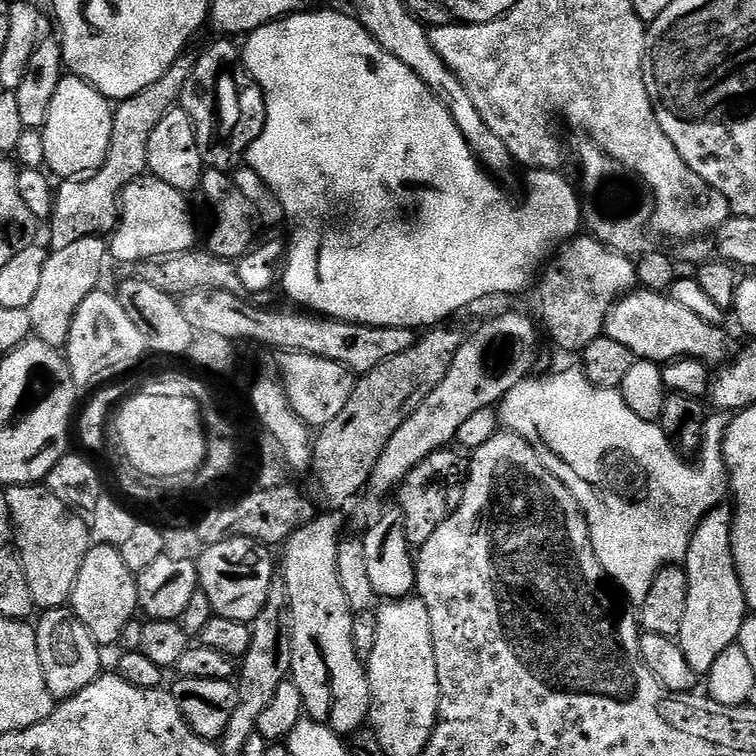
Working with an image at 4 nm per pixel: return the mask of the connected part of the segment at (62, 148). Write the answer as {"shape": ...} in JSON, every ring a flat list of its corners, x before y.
{"shape":[[71,74,61,76,42,129,47,171,56,178,80,178,103,166,110,150,113,111,109,100,83,78]]}

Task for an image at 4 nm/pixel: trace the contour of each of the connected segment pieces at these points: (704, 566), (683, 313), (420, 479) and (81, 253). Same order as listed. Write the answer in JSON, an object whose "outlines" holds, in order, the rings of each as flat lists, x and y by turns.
{"outlines":[[[727,506,710,509,694,530,682,561,684,573,688,576,688,593,686,618,682,618,678,643,696,674,709,672,718,654,739,641,749,611,732,553,732,513,733,509]],[[633,290,627,296,621,296,610,314,606,314,603,335,614,338,614,342,622,342,622,346,626,346,638,360,652,360,663,366,670,360,689,356,703,360,709,366,720,366,730,356,728,340,722,329,720,324,706,322,698,318,698,314,686,310,686,306,674,302,670,294]],[[452,446,441,448,427,456,420,464,413,466,408,472,408,477,401,482,398,489,400,495,398,507,400,513,404,515,404,529,409,544,413,546,424,544,430,538,430,534,438,530,438,526,450,511,448,491,455,486,456,475,459,472,461,475,465,464,466,456,463,451]],[[79,236,70,242,70,246,48,252,48,261,42,266,42,278,38,278,38,290,34,290,34,302,30,302,27,309,35,339,59,349,67,345,78,306,82,306,89,294,101,287,104,256,106,260,106,244,102,241,100,236]]]}

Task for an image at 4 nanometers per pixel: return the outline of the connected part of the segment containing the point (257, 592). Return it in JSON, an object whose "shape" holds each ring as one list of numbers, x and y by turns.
{"shape":[[231,536,225,540,220,540,216,544,208,544,205,552,198,556,198,567,200,569,200,587,208,598,210,606,215,615,222,618,237,620,243,624,255,620,266,606,266,598,270,594,270,586,274,579,272,573,272,556,269,545,261,544,259,540,251,540,245,536]]}

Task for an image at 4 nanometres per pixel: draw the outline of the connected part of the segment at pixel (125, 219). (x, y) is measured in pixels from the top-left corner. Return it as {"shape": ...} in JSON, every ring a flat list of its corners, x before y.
{"shape":[[151,174,139,176,124,188,122,211,111,233,110,256,124,264,134,266,141,260,154,260,157,256,169,256,188,252,197,247,196,224,188,209,189,197,183,192,166,186]]}

